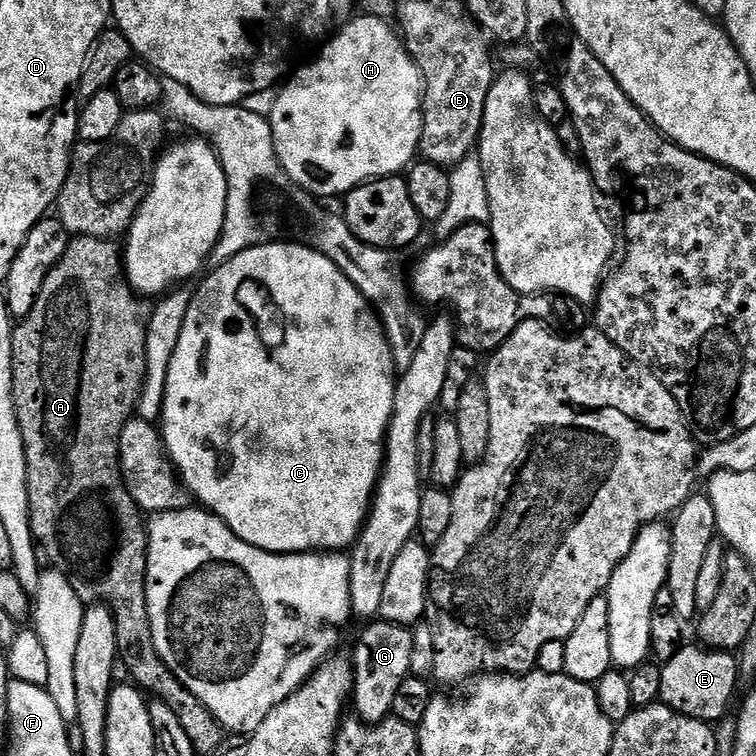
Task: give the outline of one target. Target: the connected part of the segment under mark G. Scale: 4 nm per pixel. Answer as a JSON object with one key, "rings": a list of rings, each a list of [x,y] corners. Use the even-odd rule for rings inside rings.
{"rings":[[[375,622],[356,640],[356,649],[350,652],[352,661],[352,673],[356,676],[352,683],[351,703],[356,704],[355,715],[363,720],[365,724],[377,724],[382,722],[386,717],[393,715],[392,707],[394,698],[397,697],[398,688],[402,682],[410,675],[410,656],[414,651],[414,638],[412,628],[403,628],[401,624],[385,624]]]}

